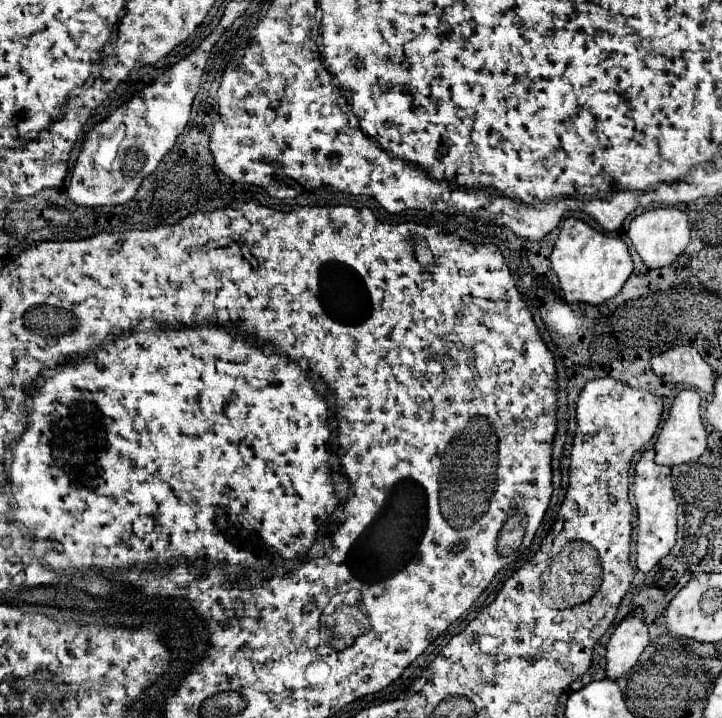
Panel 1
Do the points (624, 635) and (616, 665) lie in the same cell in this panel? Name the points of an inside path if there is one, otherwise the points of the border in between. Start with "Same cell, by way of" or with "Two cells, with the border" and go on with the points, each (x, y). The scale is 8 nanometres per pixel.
Same cell, by way of (617, 650)

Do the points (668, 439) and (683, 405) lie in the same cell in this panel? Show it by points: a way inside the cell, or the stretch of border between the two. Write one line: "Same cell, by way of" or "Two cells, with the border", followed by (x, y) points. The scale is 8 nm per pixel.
Same cell, by way of (683, 422)

